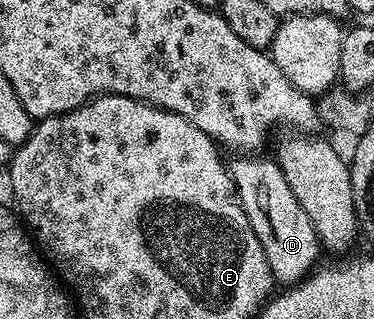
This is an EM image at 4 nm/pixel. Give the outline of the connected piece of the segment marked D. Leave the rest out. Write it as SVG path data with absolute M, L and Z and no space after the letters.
M263 156L236 157L239 159L229 166L231 179L235 181L245 216L249 216L253 232L257 232L257 240L261 240L265 260L269 260L276 283L284 287L294 286L303 281L320 261L319 237L313 224L309 224L309 216L305 216L305 208L301 208L297 196L293 196L293 188L289 188L289 180L285 180L278 162L270 157L259 157Z

